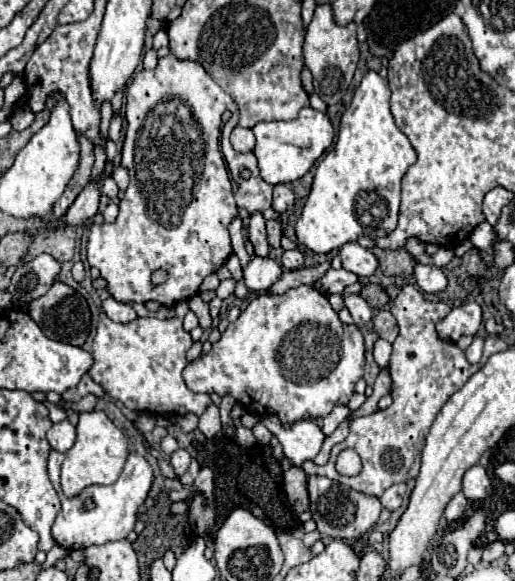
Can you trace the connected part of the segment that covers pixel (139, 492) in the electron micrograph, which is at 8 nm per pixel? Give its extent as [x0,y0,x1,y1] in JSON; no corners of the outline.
[48,450,152,550]

